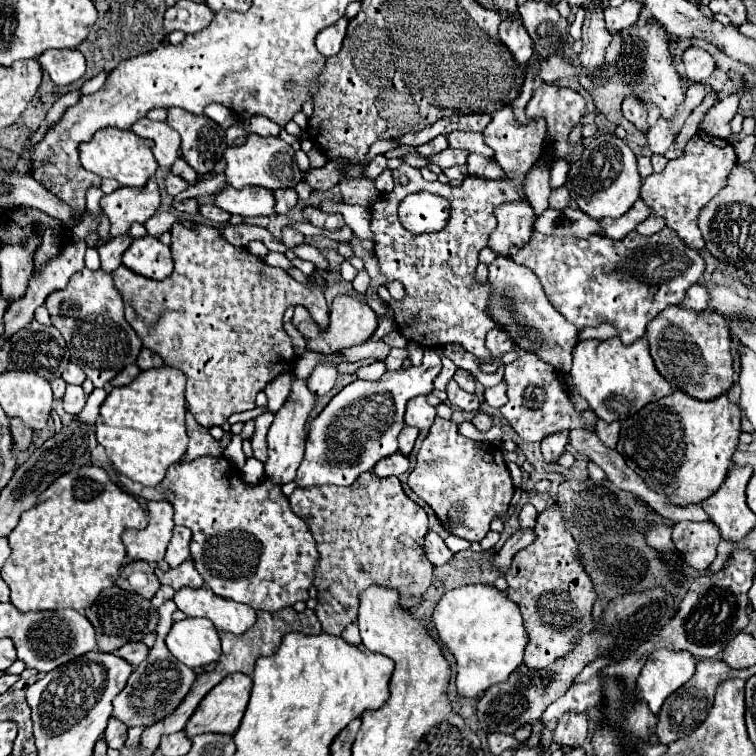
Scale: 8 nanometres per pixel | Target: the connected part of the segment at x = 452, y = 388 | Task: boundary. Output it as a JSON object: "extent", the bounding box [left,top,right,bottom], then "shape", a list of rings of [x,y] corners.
{"extent":[447,380,479,412],"shape":[[[451,380],[449,384],[447,384],[447,400],[453,404],[453,406],[457,406],[457,408],[461,408],[461,410],[467,410],[467,412],[477,412],[479,410],[479,400],[477,400],[477,396],[475,394],[467,394],[465,390],[461,390],[461,388],[457,388],[457,384],[455,384],[455,380]]]}

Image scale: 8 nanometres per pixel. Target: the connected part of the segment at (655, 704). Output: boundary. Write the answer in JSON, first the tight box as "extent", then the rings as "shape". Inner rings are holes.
{"extent":[637,650,695,716],"shape":[[[655,650],[647,658],[637,678],[637,700],[643,700],[649,706],[649,710],[657,716],[665,698],[673,694],[677,688],[681,688],[681,684],[685,684],[693,676],[695,664],[695,656],[691,656],[685,650]]]}

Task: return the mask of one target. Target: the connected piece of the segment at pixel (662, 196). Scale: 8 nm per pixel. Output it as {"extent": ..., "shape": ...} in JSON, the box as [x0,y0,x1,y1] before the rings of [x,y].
{"extent":[641,132,737,250],"shape":[[[697,132],[685,146],[683,154],[675,160],[669,160],[661,174],[651,174],[643,180],[641,198],[653,208],[655,216],[665,218],[667,228],[675,230],[681,240],[695,250],[703,248],[703,236],[697,226],[697,216],[705,204],[727,184],[731,168],[737,164],[737,154],[731,142],[713,138],[705,132]]]}

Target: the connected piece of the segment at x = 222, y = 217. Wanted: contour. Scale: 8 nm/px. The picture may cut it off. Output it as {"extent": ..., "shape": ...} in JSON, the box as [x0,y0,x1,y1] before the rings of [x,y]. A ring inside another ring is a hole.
{"extent":[199,204,231,224],"shape":[[[199,204],[199,214],[205,218],[205,220],[211,220],[215,224],[227,224],[231,214],[227,212],[221,212],[221,208],[213,206],[213,204]]]}

